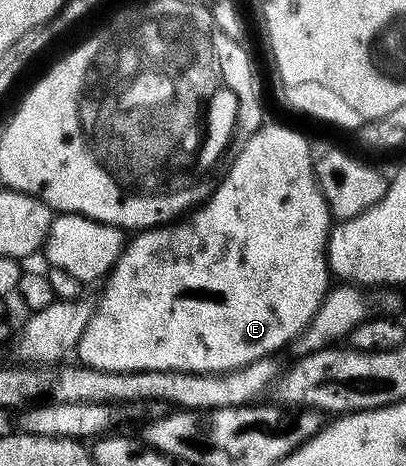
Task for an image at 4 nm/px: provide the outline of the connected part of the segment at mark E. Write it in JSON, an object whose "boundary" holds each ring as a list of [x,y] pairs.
{"boundary":[[[269,124],[261,125],[257,130],[256,135],[252,137],[249,142],[243,143],[240,147],[240,154],[232,161],[228,168],[228,173],[220,179],[220,185],[208,195],[206,201],[199,208],[193,209],[187,216],[181,217],[179,220],[173,221],[171,224],[161,224],[159,226],[151,227],[147,230],[139,231],[135,235],[136,238],[125,245],[124,251],[120,254],[120,259],[116,261],[115,266],[112,267],[112,273],[107,275],[106,283],[108,287],[104,290],[104,295],[101,296],[100,302],[95,307],[95,314],[89,322],[89,326],[82,333],[81,340],[78,345],[79,361],[90,368],[98,368],[106,372],[138,372],[139,370],[181,370],[187,374],[222,374],[226,370],[237,370],[243,366],[249,366],[252,362],[256,362],[260,358],[266,358],[275,355],[276,350],[280,350],[283,346],[291,347],[296,339],[300,337],[300,333],[307,329],[308,325],[312,323],[312,318],[318,312],[318,308],[324,302],[327,296],[330,283],[330,271],[328,268],[328,236],[330,227],[333,225],[334,219],[328,212],[328,205],[322,196],[320,186],[316,183],[316,167],[314,165],[314,150],[308,147],[308,142],[296,130],[291,130],[288,126],[268,126]]]}

